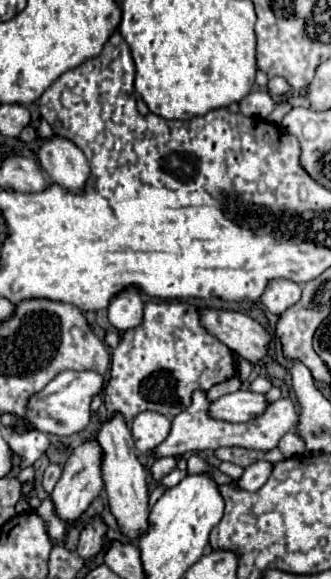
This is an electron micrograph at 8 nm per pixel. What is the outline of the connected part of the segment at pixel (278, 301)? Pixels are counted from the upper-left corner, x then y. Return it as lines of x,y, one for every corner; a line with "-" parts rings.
280,278
280,280
272,280
266,286
260,302
266,306
266,310
280,316
280,312
284,312
292,304
296,304
296,300
300,300
300,292
302,292
300,284

